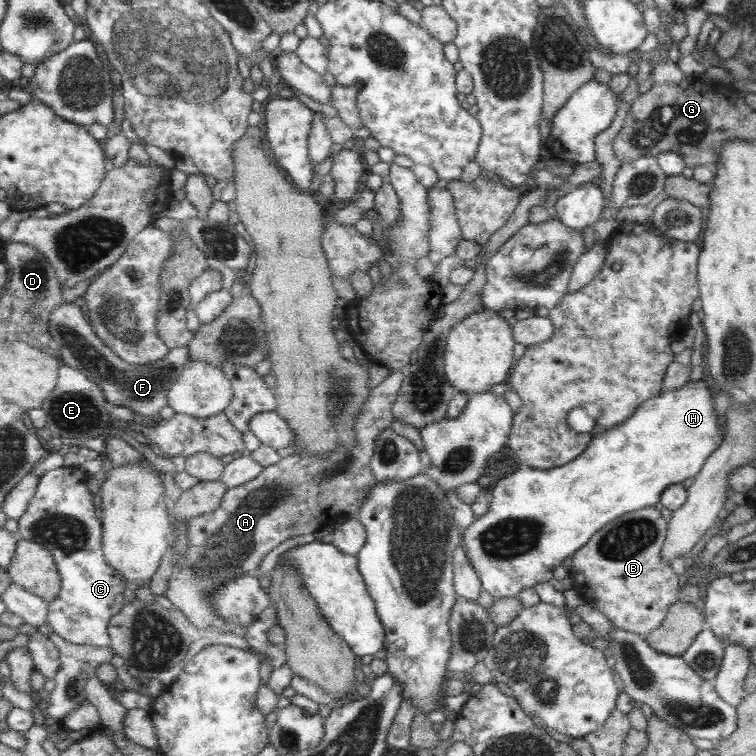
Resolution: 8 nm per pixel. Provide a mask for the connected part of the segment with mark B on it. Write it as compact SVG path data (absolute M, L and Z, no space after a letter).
M645 507L634 512L621 514L604 524L585 546L580 546L571 556L569 577L575 583L577 594L589 606L596 608L609 620L612 626L634 632L640 636L649 634L662 623L667 609L677 599L683 578L679 577L660 557L660 548L666 535L666 520L653 507Z

